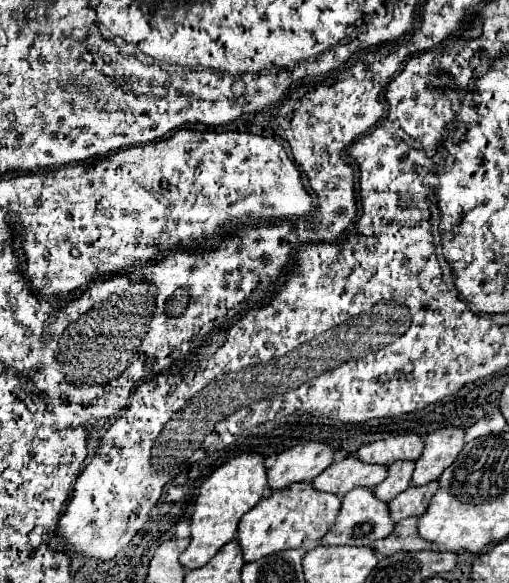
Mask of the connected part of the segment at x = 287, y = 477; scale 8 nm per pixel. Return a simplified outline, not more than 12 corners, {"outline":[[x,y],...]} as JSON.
{"outline":[[326,441],[298,443],[268,469],[268,485],[312,481],[336,457]]}

